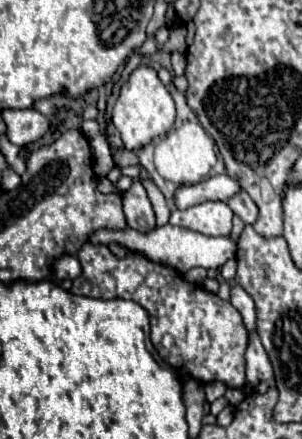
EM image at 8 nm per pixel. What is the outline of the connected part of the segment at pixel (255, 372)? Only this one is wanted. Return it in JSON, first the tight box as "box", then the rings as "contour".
{"box":[245,333,273,389],"contour":[[[257,333],[249,335],[249,347],[245,353],[245,361],[247,361],[247,383],[251,389],[261,381],[265,381],[265,383],[273,381],[273,369],[271,369],[269,357],[267,357]]]}

